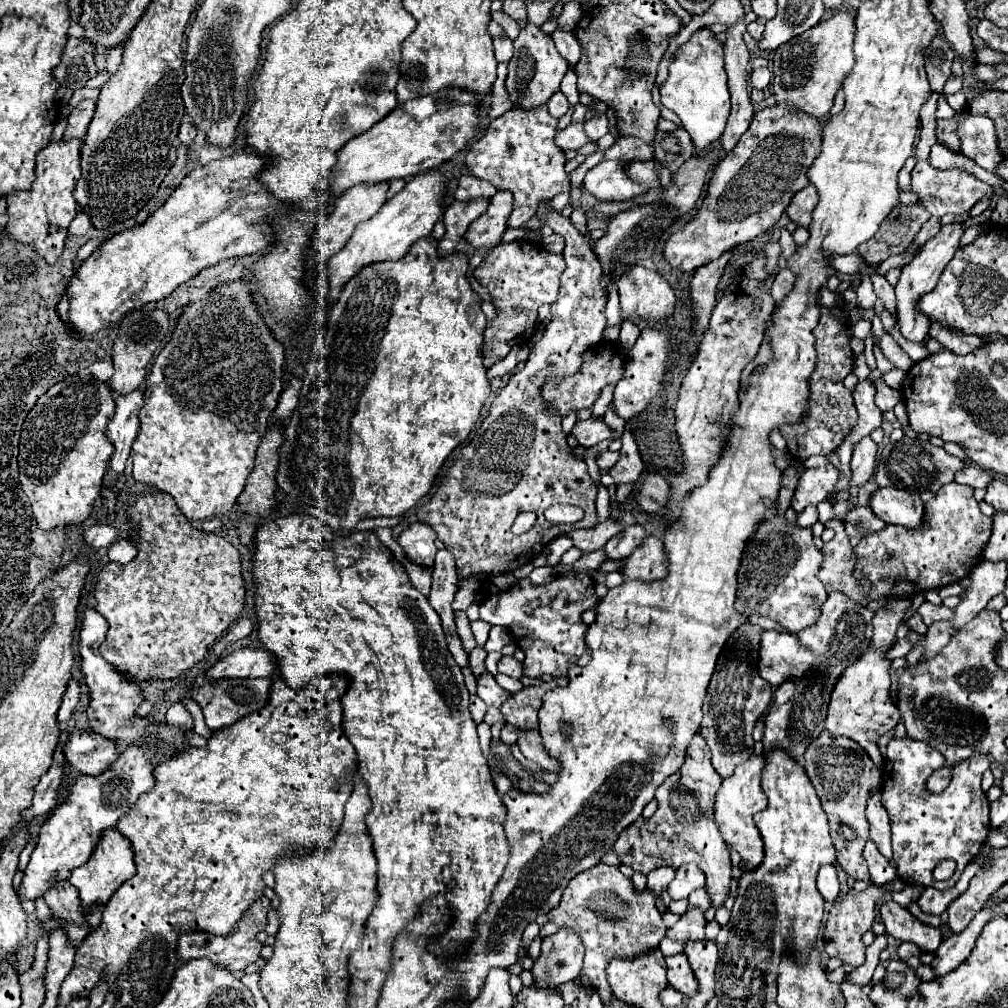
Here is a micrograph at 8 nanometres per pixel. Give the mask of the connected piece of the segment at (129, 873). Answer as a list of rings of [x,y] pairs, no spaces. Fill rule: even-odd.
[[[116,827],[104,831],[104,835],[100,835],[100,843],[96,843],[88,863],[84,863],[76,871],[72,871],[72,877],[70,877],[70,883],[76,885],[76,889],[80,893],[80,903],[84,907],[84,915],[92,929],[100,925],[102,911],[104,911],[108,899],[112,897],[112,893],[124,881],[132,879],[134,875],[136,875],[136,865],[134,865],[134,851],[132,851],[130,839],[124,837]]]

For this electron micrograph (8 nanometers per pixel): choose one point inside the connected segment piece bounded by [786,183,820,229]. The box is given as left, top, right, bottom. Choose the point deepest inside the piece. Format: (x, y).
(800, 209)

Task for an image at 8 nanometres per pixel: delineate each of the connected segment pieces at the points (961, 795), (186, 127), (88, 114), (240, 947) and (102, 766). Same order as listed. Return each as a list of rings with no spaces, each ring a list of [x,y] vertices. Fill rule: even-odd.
[[[892,739],[886,751],[886,767],[882,781],[882,801],[890,815],[892,825],[892,849],[898,877],[910,885],[948,889],[952,887],[964,867],[980,853],[990,831],[990,803],[980,787],[982,773],[990,767],[986,755],[974,755],[952,765],[952,781],[940,793],[934,795],[926,789],[926,779],[946,765],[940,751],[928,747],[922,741]],[[942,859],[954,859],[958,863],[956,873],[948,881],[936,881],[932,877],[934,867]]]
[[[184,121],[184,123],[180,125],[180,131],[178,131],[178,139],[180,139],[180,143],[182,143],[182,145],[190,145],[190,143],[194,141],[196,133],[198,133],[196,125],[194,125],[192,121]]]
[[[84,99],[78,103],[76,109],[72,109],[72,113],[68,117],[68,127],[66,127],[64,139],[86,135],[86,129],[94,117],[94,107],[96,107],[96,99]]]
[[[262,897],[248,911],[244,911],[242,919],[234,925],[234,929],[228,935],[222,935],[222,937],[216,937],[216,935],[206,937],[208,933],[204,933],[204,931],[194,931],[194,933],[188,931],[188,933],[182,933],[180,939],[178,939],[178,959],[180,961],[190,961],[190,959],[198,959],[198,957],[208,957],[214,963],[228,967],[230,971],[246,969],[250,963],[258,961],[258,957],[260,957],[262,945],[258,943],[256,935],[264,929],[268,911],[270,911],[270,901],[266,897]]]
[[[72,729],[64,745],[66,761],[84,775],[100,775],[120,757],[116,743],[84,729]]]

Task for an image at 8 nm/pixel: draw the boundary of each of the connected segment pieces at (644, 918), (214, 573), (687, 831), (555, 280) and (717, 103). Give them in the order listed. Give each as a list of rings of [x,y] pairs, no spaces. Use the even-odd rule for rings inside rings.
[[[598,863],[596,867],[582,871],[580,875],[576,875],[572,879],[572,883],[568,883],[568,887],[564,889],[562,901],[556,909],[548,911],[548,919],[552,923],[556,923],[558,927],[572,927],[578,931],[578,921],[582,923],[578,931],[586,949],[586,957],[584,957],[584,967],[582,973],[590,977],[592,987],[600,993],[600,997],[608,997],[610,995],[610,987],[608,987],[608,977],[606,977],[606,965],[614,955],[636,955],[648,949],[658,947],[658,943],[662,941],[662,937],[666,935],[668,927],[662,921],[662,915],[658,913],[656,907],[656,897],[646,889],[644,893],[636,893],[634,885],[630,879],[626,879],[618,867],[608,867]],[[584,907],[592,907],[598,915],[608,917],[608,919],[620,919],[622,923],[630,925],[630,941],[622,937],[622,933],[618,933],[618,937],[606,937],[610,941],[592,941],[592,937],[596,937],[596,931],[592,935],[592,931],[584,931]],[[592,955],[598,955],[596,959],[590,959]]]
[[[148,493],[148,495],[140,497],[132,507],[134,507],[132,509],[132,521],[140,523],[140,531],[138,531],[138,539],[136,539],[138,555],[130,563],[126,563],[126,565],[108,563],[100,571],[100,575],[98,575],[98,585],[96,585],[96,593],[94,593],[96,603],[98,603],[96,611],[100,611],[100,615],[104,615],[104,619],[110,625],[110,629],[106,633],[106,639],[100,645],[100,653],[102,653],[102,657],[110,665],[114,665],[122,673],[128,673],[136,681],[172,679],[172,677],[182,675],[182,671],[188,671],[190,667],[194,667],[204,657],[204,653],[208,651],[208,647],[240,617],[240,611],[244,607],[244,581],[242,581],[242,575],[240,575],[240,557],[238,557],[238,549],[230,541],[226,541],[224,537],[214,535],[214,533],[204,533],[202,529],[190,525],[188,519],[180,513],[180,509],[176,507],[174,499],[168,493]]]
[[[694,735],[688,745],[686,763],[658,787],[656,813],[650,819],[640,817],[636,823],[628,825],[614,843],[612,851],[618,855],[620,863],[632,867],[636,873],[648,875],[662,865],[680,867],[682,863],[694,861],[706,875],[712,905],[724,905],[732,879],[732,863],[728,845],[724,843],[714,817],[714,799],[722,781],[724,779],[716,775],[716,769],[710,763],[708,745],[700,735]]]
[[[514,241],[496,245],[480,267],[474,269],[474,277],[486,285],[494,297],[498,309],[498,319],[488,323],[484,339],[484,365],[492,367],[508,355],[514,345],[528,343],[536,327],[538,307],[544,303],[554,303],[560,287],[560,275],[566,263],[562,255],[546,251],[538,241]]]
[[[698,29],[684,43],[670,63],[670,75],[660,87],[660,101],[674,111],[690,133],[696,149],[708,149],[720,139],[730,115],[730,91],[724,71],[724,47],[710,29]]]

